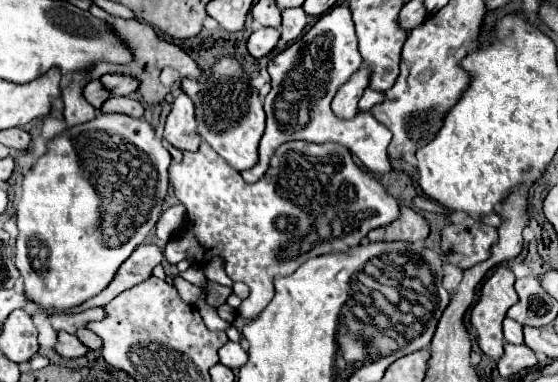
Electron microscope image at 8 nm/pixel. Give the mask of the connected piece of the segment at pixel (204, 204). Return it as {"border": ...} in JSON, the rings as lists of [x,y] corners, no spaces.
{"border":[[[201,141],[197,151],[183,151],[183,161],[169,167],[169,179],[175,187],[175,197],[187,207],[187,227],[173,237],[165,247],[165,259],[179,263],[187,255],[193,255],[199,265],[211,261],[215,255],[225,259],[225,271],[231,281],[243,281],[251,293],[237,307],[237,315],[253,321],[273,299],[273,279],[277,275],[291,275],[301,263],[325,253],[347,253],[357,247],[361,239],[377,227],[385,227],[399,219],[399,203],[385,193],[383,185],[367,171],[363,171],[353,157],[335,143],[303,143],[291,141],[275,151],[269,171],[257,183],[245,183],[241,173],[231,169],[223,157],[219,157],[207,141]]]}

